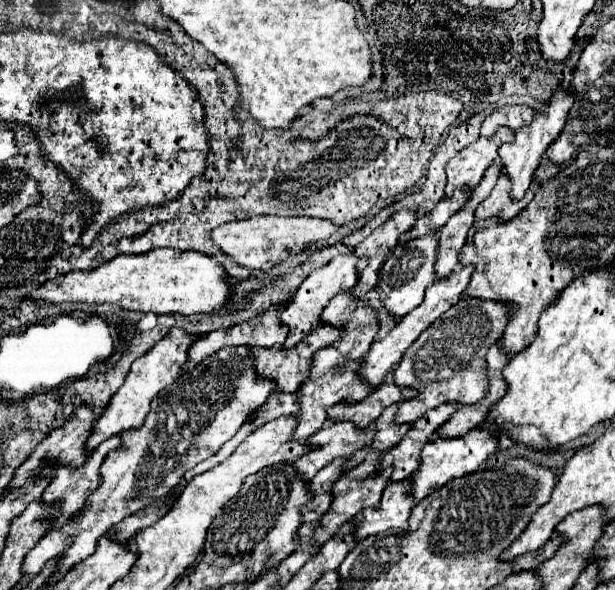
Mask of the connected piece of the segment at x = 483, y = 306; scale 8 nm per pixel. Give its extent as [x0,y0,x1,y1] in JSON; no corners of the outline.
[394,296,510,422]

